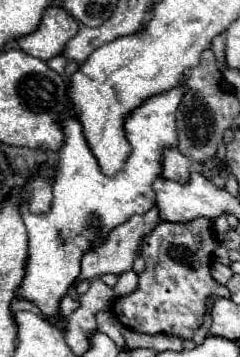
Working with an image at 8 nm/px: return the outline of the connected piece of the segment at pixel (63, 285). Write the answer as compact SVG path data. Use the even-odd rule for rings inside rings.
M185 87L171 89L167 93L147 99L137 107L125 121L125 133L133 147L129 159L125 161L123 173L115 177L105 177L99 171L99 165L93 153L87 147L87 141L81 133L77 119L67 119L63 123L65 141L57 159L57 177L53 183L53 205L45 215L31 215L27 205L21 207L21 217L29 229L29 259L27 273L19 287L23 299L33 301L45 315L51 315L53 323L57 321L57 305L67 293L75 277L79 275L81 255L93 247L93 229L89 227L91 215L101 219L103 233L109 233L113 227L125 223L135 213L145 213L155 205L155 191L151 183L161 175L161 151L165 147L177 145L175 131L175 111L181 103Z

